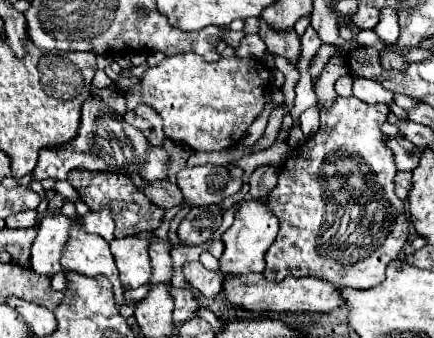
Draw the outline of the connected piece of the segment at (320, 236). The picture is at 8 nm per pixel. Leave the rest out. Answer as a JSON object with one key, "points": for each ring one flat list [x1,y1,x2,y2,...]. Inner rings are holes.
{"points":[[349,96,349,98,337,98,337,102,333,104,333,108,322,109,320,112,320,128,318,132,307,138,299,148,295,148,291,152,291,156,281,164,281,172,279,172,279,184,277,188,269,194,267,202,269,206,273,208,273,214,279,218,279,234,273,242,273,246,269,248,269,252,265,254,265,272,263,276,267,280,273,280,273,282,281,282,283,278,287,276,313,276,313,278,323,278,323,280,329,280,333,286,337,288,357,288,357,290,367,290,367,288,373,288,377,284,381,284,385,280,385,268,389,266,391,260,395,260,405,244,407,244,407,236,409,236,409,220,405,216,405,204,403,200,399,200,395,196,395,174,397,174,397,168,393,164,393,152,389,152,385,140,389,140,383,132,381,132,381,126,385,124,385,118,389,114,389,108,385,104,363,104,361,100,357,100,355,96]]}

